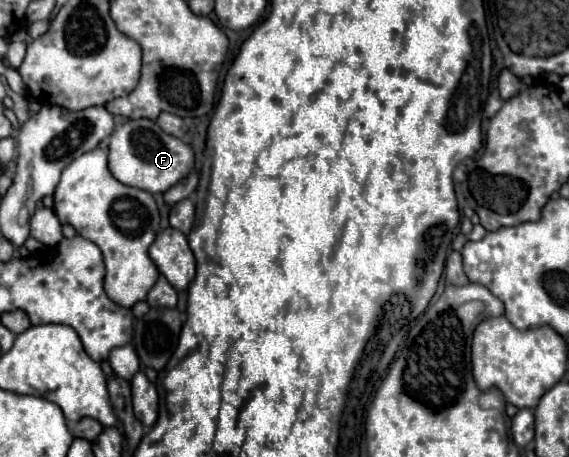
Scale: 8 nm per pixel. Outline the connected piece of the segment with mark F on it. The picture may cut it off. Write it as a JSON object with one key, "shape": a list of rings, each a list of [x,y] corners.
{"shape":[[[148,118],[128,120],[122,126],[118,126],[108,140],[108,148],[110,148],[108,168],[112,176],[126,186],[148,190],[150,194],[166,192],[194,166],[192,148],[182,140],[164,134],[160,126]]]}

